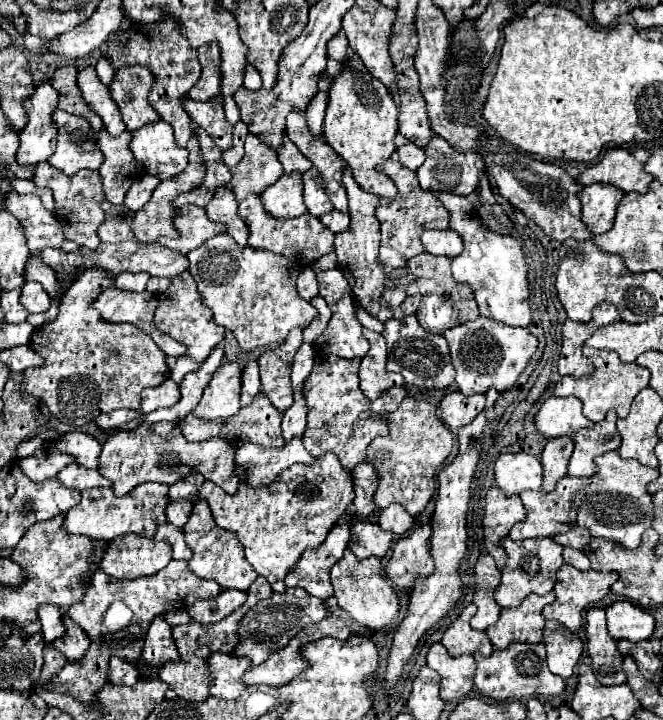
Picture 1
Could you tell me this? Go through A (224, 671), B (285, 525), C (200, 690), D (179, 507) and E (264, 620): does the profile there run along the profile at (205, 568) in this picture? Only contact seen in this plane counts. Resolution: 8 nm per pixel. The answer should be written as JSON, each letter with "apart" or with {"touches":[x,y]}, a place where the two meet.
{"A":"apart","B":{"touches":[230,531]},"C":{"touches":[251,583]},"D":{"touches":[188,518]},"E":"apart"}

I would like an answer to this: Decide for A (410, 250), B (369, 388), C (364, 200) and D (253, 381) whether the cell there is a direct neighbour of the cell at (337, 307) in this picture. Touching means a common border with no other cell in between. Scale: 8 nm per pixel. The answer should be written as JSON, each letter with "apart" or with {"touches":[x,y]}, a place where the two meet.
{"A":"apart","B":{"touches":[368,343]},"C":{"touches":[348,285]},"D":"apart"}

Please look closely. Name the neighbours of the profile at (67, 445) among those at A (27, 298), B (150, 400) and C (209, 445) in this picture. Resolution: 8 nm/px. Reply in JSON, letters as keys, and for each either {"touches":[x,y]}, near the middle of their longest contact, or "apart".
{"A":"apart","B":"apart","C":{"touches":[99,456]}}

